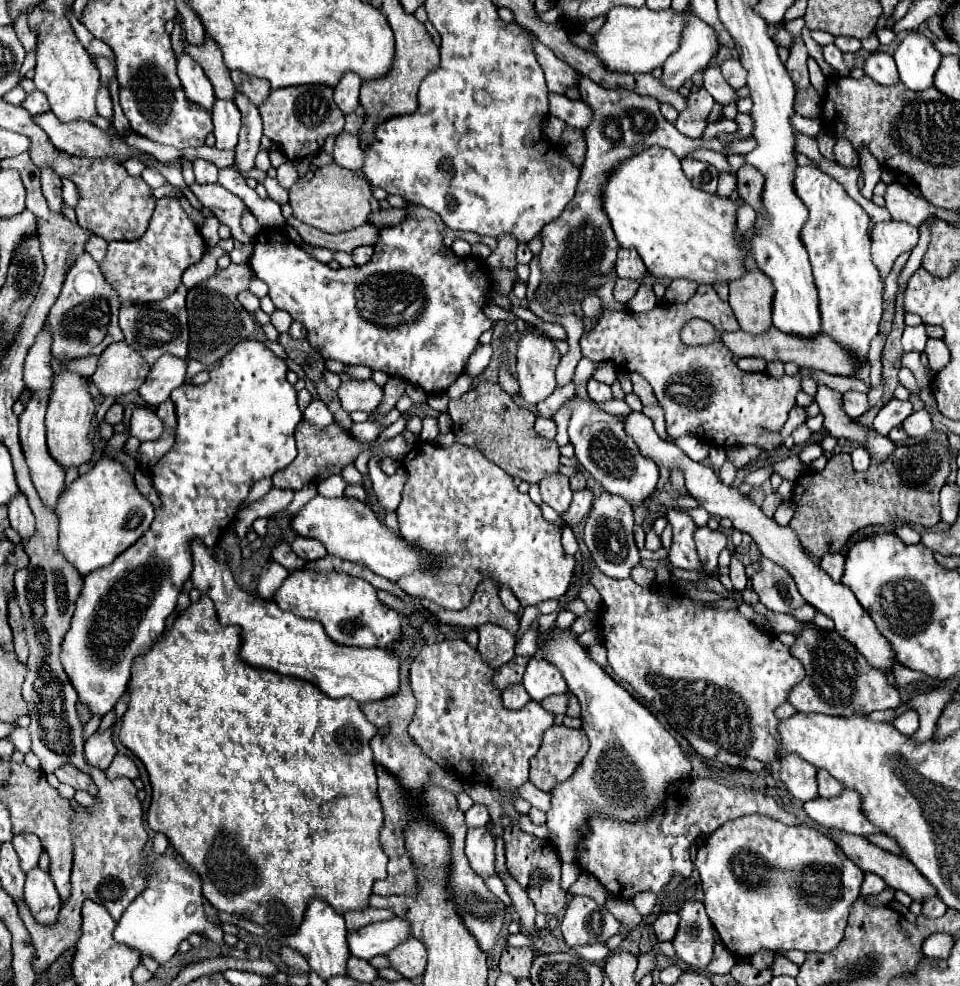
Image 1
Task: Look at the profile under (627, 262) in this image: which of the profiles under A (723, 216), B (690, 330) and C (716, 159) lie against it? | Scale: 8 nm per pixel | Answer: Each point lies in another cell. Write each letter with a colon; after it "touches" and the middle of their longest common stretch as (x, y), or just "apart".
A: touches (639, 256)
B: apart
C: apart

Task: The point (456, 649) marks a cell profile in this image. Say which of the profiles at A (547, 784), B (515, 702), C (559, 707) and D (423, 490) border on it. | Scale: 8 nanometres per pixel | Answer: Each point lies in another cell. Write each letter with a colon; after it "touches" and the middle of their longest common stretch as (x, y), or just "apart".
A: touches (537, 750)
B: touches (508, 708)
C: touches (545, 709)
D: apart

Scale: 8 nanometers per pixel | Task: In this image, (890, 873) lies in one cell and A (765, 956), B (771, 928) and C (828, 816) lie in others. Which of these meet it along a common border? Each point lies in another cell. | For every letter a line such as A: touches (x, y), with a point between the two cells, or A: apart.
A: apart
B: touches (846, 854)
C: touches (847, 832)

